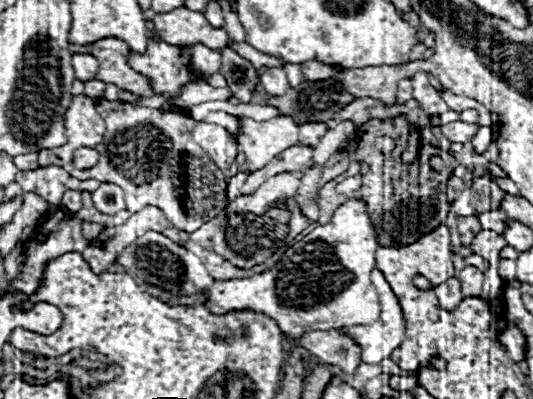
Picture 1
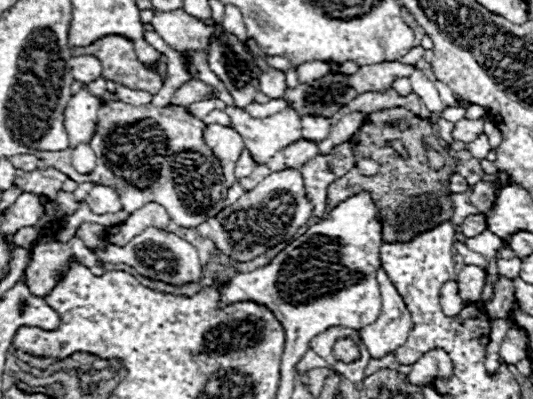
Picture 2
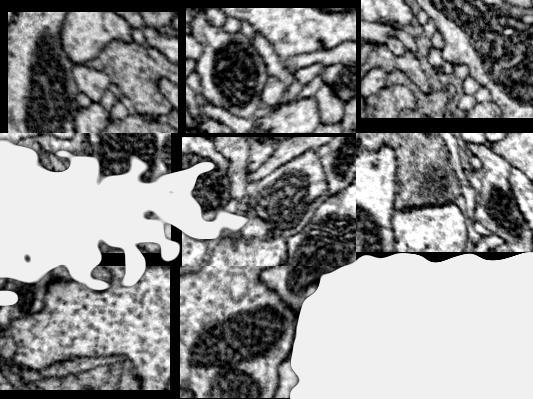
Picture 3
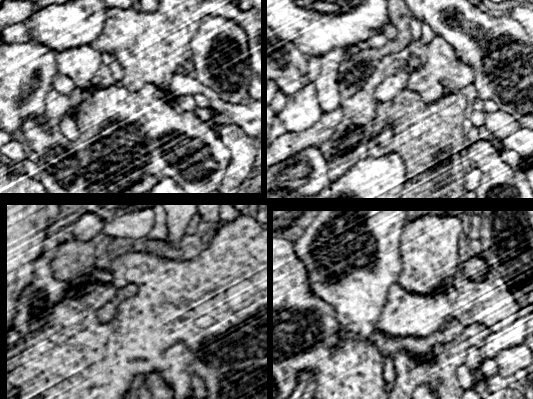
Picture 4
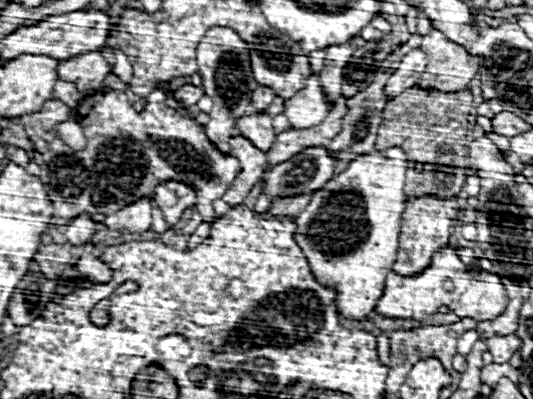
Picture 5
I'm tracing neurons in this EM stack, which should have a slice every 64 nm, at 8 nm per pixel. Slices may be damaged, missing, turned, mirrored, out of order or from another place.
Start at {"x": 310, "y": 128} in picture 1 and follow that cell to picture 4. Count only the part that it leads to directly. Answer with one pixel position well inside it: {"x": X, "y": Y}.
{"x": 328, "y": 84}

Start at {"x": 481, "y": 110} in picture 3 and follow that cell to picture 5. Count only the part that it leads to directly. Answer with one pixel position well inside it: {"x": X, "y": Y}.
{"x": 508, "y": 125}

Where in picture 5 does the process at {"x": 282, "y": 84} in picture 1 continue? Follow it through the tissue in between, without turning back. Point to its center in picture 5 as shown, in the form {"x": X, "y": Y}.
{"x": 264, "y": 96}

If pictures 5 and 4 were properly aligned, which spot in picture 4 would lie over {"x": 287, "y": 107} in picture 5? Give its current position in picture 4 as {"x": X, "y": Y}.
{"x": 287, "y": 105}

